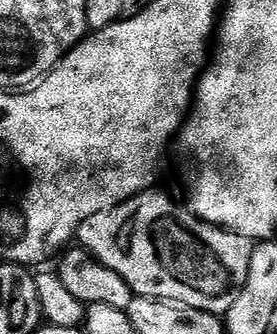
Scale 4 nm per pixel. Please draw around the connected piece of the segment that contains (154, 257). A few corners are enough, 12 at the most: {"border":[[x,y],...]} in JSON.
{"border":[[165,194],[79,225],[136,297],[227,314],[252,238]]}

